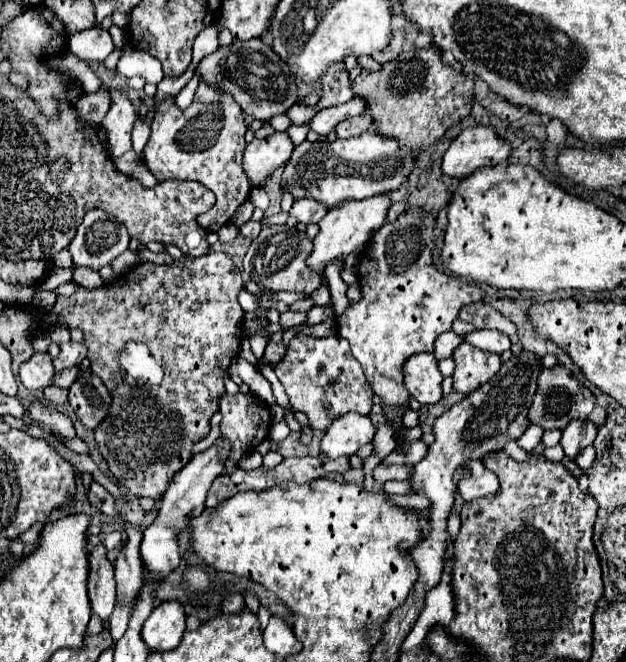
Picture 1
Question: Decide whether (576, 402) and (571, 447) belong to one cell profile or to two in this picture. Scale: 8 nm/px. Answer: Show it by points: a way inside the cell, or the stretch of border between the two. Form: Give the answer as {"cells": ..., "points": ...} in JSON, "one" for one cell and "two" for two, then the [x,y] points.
{"cells":"two","points":[[562,431],[565,427],[567,427],[567,425],[571,421],[574,420],[589,420],[598,426]]}

